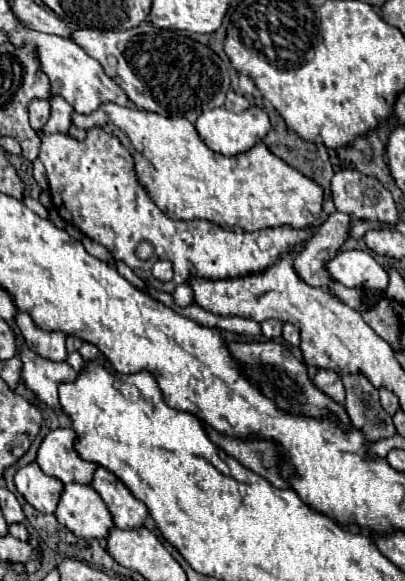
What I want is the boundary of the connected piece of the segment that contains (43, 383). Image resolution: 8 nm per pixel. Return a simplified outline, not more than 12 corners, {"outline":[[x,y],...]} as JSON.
{"outline":[[24,341],[18,349],[24,385],[56,413],[62,381],[74,381],[66,363],[40,359]]}

